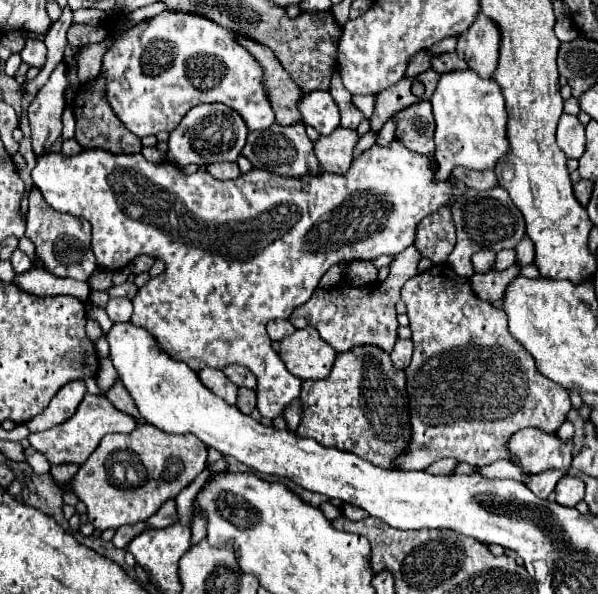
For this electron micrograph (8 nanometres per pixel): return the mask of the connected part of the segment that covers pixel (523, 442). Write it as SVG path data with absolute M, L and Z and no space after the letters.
M523 429L511 437L511 453L519 457L519 467L525 473L539 473L547 469L569 469L573 443L561 443L561 439L547 437L539 429Z

